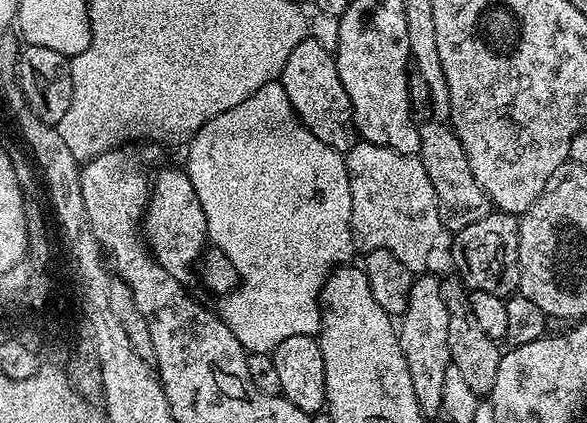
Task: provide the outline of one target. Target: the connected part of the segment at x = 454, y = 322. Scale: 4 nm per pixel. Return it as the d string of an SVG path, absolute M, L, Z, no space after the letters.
M453 275L449 278L446 276L442 280L441 290L447 303L447 347L450 362L459 367L459 375L463 375L467 387L471 387L473 394L479 399L484 399L491 387L495 387L495 375L499 375L502 350L497 350L498 342L482 331L480 324L475 320L475 315L471 311L470 290L466 289L460 279Z

